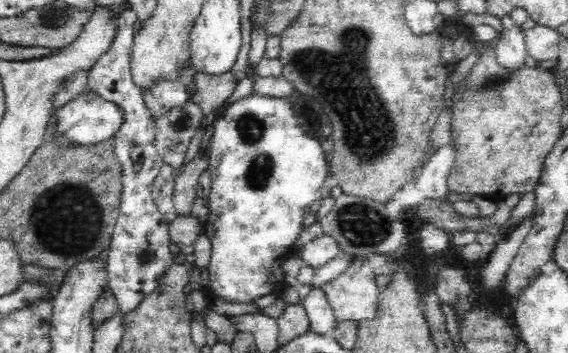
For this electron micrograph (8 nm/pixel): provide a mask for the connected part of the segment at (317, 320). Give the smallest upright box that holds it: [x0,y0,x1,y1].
[302,286,337,334]

